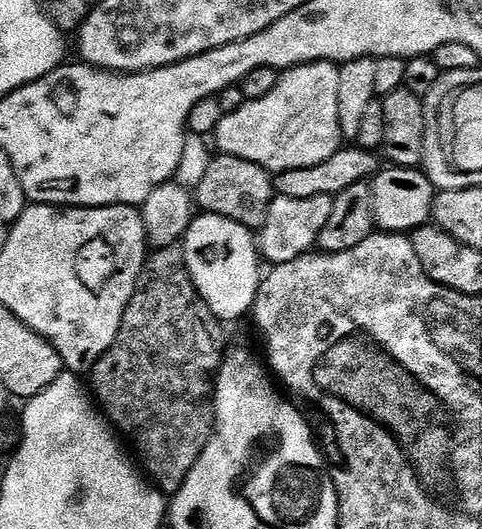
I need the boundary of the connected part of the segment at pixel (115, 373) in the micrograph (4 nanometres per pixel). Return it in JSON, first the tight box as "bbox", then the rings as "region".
{"bbox":[89,244,225,495],"region":[[[182,244],[154,250],[143,264],[113,347],[101,355],[89,374],[89,389],[98,408],[124,438],[131,440],[130,448],[133,453],[135,448],[134,456],[142,472],[164,495],[175,494],[185,479],[189,479],[189,471],[193,471],[197,459],[201,459],[201,451],[205,451],[215,433],[213,386],[225,356],[225,348],[219,342],[219,328],[220,322],[207,310],[187,274]]]}

